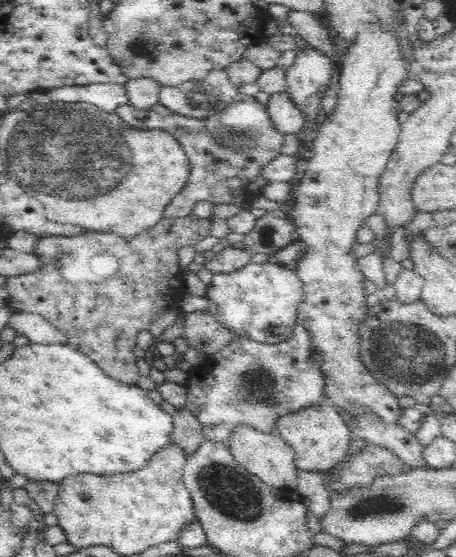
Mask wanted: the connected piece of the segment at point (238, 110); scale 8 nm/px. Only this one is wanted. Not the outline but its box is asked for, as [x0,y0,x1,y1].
[115,92,286,219]

